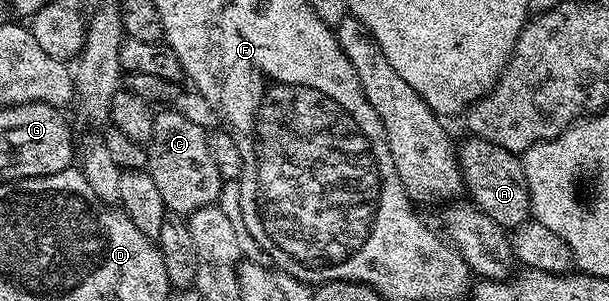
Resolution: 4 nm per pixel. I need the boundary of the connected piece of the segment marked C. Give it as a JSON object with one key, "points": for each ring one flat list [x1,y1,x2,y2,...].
{"points":[[161,110,154,115,153,139,147,145,147,171,151,178,155,178,155,187,170,213,188,214,220,201,223,181,215,166,215,158,209,153,206,135,206,129,177,111]]}

